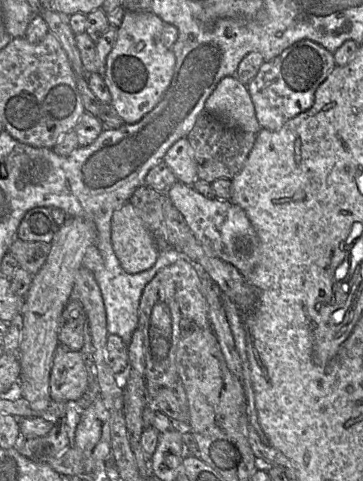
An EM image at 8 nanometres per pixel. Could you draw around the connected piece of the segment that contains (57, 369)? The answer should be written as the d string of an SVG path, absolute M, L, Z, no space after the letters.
M59 343L53 358L50 374L50 396L56 402L78 402L88 386L88 369L81 351L73 351Z

